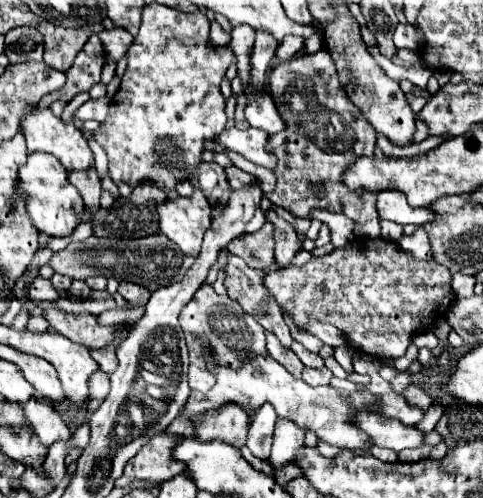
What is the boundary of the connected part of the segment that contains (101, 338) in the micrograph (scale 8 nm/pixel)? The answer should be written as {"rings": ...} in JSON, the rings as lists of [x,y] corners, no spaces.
{"rings":[[[58,308],[44,310],[44,316],[56,332],[88,348],[102,348],[114,340],[114,326],[100,326],[96,316],[74,318],[72,314]]]}

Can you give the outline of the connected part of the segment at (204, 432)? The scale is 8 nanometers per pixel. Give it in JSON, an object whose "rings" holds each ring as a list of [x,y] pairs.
{"rings":[[[228,404],[220,410],[210,410],[192,418],[196,424],[198,440],[202,442],[228,442],[234,448],[242,448],[248,436],[248,416],[236,404]]]}

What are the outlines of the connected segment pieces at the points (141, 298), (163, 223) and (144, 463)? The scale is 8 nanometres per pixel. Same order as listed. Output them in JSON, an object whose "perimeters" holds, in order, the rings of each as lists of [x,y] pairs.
{"perimeters":[[[[120,282],[118,292],[124,296],[126,302],[136,304],[136,306],[144,306],[150,298],[150,292],[146,288],[142,288],[138,284],[132,284],[132,282]]],[[[196,188],[190,198],[176,198],[158,204],[160,230],[192,258],[198,256],[202,238],[212,226],[212,206]]],[[[156,434],[142,450],[126,464],[128,478],[140,478],[150,482],[170,480],[182,472],[186,472],[186,464],[172,458],[174,444],[178,444],[180,436],[176,434]]]]}

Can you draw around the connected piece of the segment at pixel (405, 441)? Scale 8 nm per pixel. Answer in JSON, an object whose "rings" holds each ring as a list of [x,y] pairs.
{"rings":[[[360,412],[356,414],[354,422],[372,438],[372,444],[390,448],[400,452],[404,448],[420,448],[424,444],[424,432],[416,426],[406,426],[400,420],[386,418],[382,414]]]}

